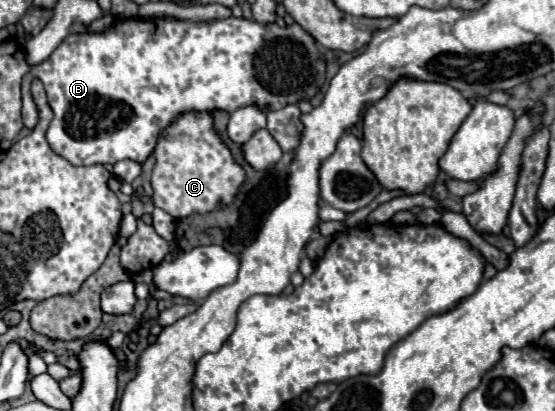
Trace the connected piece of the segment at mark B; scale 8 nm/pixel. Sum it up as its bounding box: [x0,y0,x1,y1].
[22,18,326,166]

